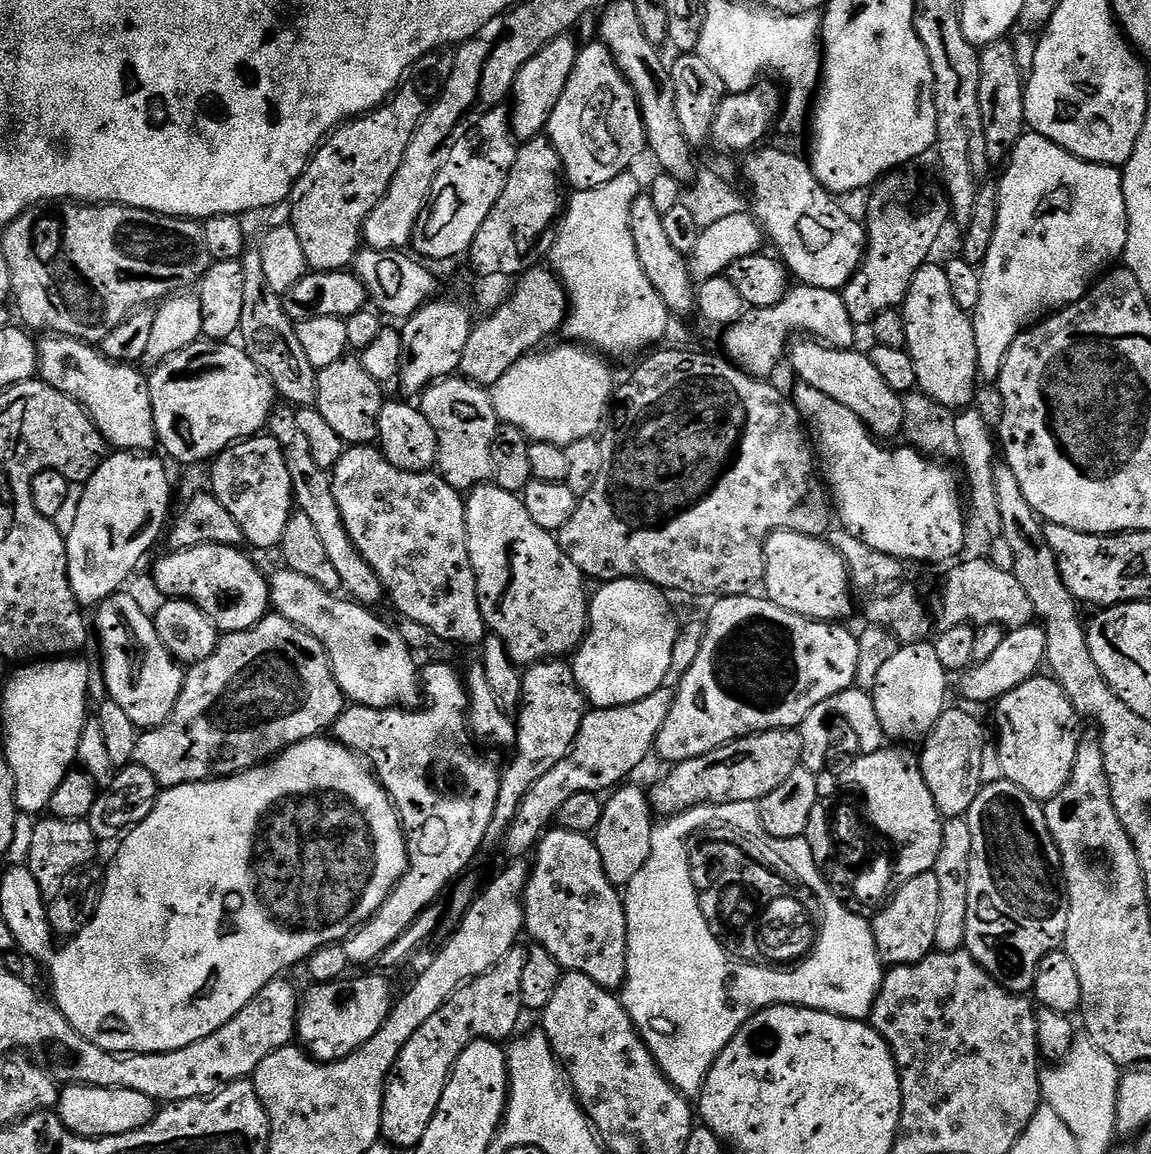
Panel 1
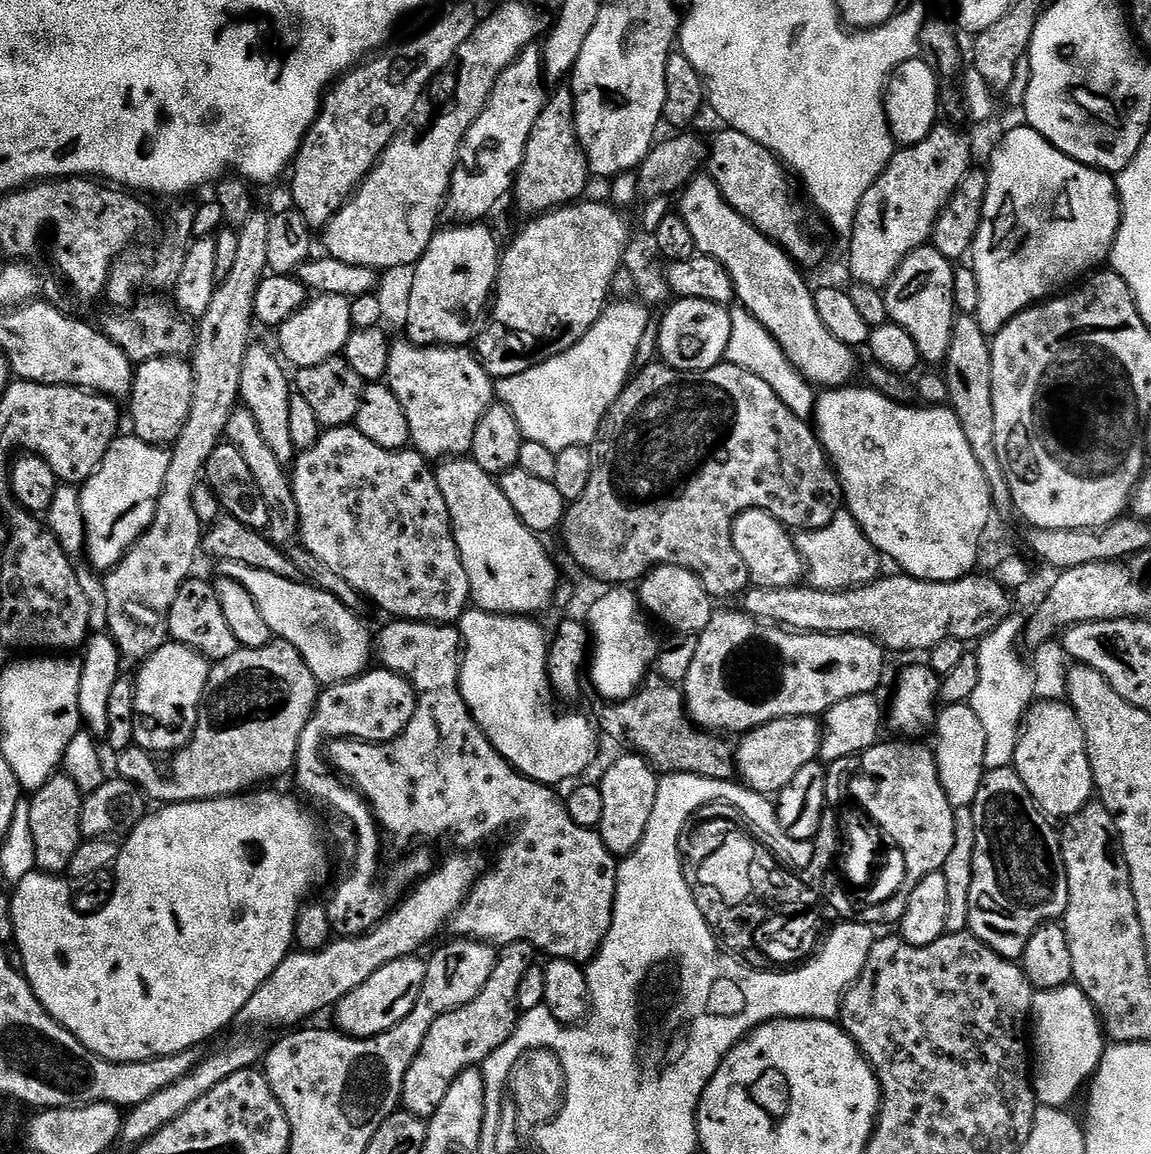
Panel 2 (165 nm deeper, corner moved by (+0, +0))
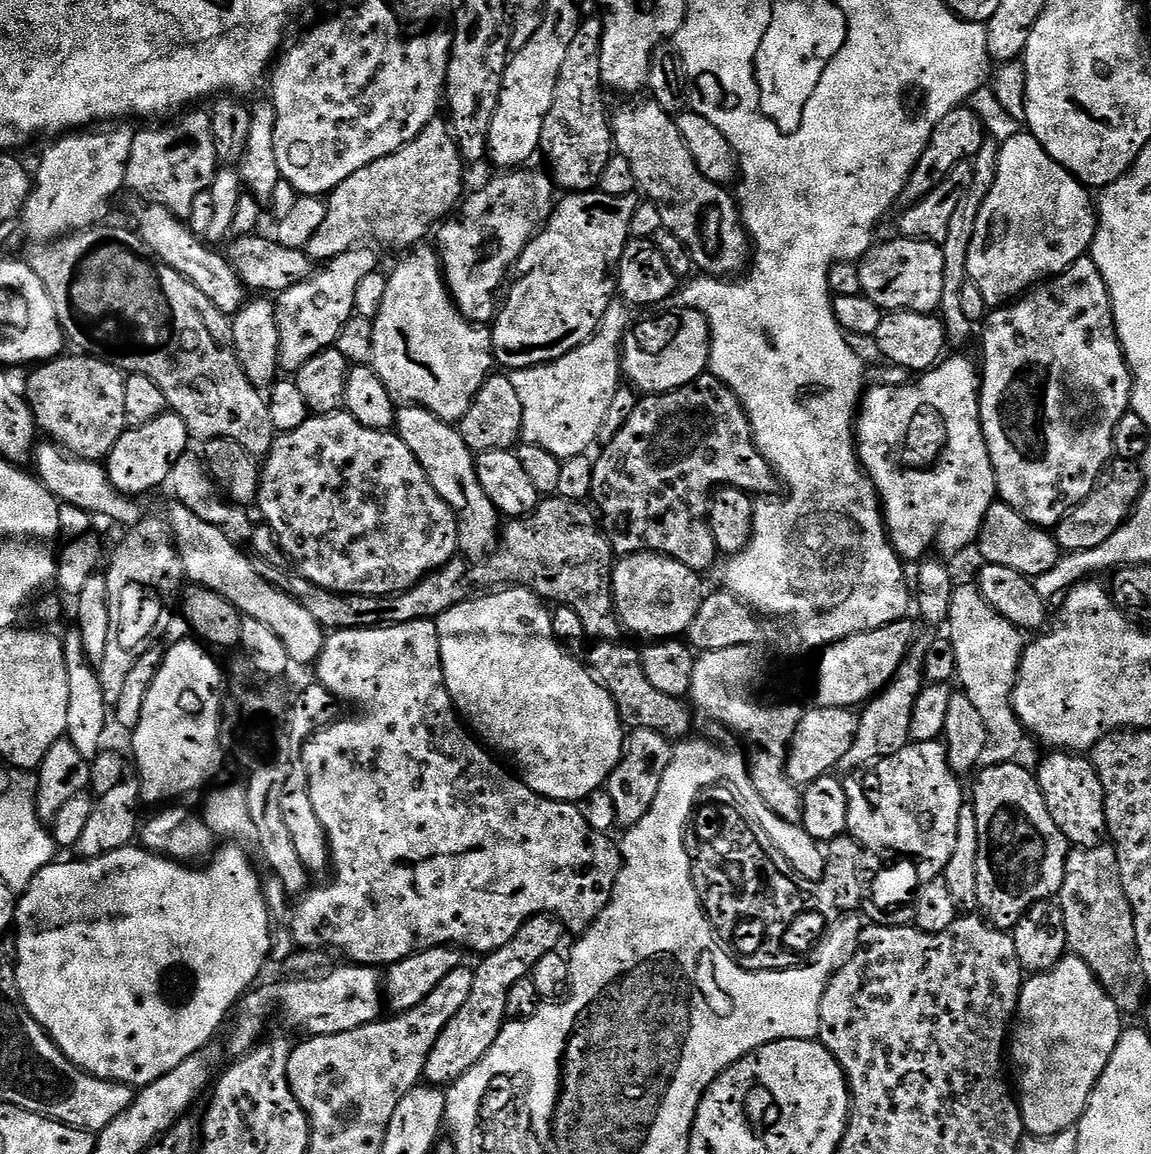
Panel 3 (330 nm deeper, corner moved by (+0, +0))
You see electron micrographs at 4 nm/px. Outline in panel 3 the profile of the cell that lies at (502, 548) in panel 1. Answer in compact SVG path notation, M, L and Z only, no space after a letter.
M405 404L396 409L394 431L402 438L402 442L406 442L406 446L410 446L414 458L418 458L422 470L426 470L434 490L438 490L440 497L454 510L460 535L459 551L468 558L480 558L485 554L495 553L502 539L502 517L494 506L494 502L486 498L486 490L482 490L482 482L478 482L476 456L468 449L466 442L462 442L459 427L446 423L442 418L432 414L430 410L419 408L416 404Z

